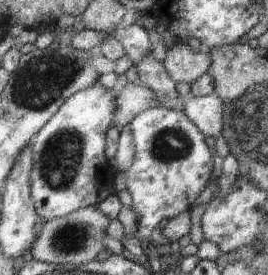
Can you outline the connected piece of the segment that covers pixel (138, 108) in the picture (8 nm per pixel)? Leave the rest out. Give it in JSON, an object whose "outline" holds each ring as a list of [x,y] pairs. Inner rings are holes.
{"outline":[[[140,83],[129,84],[118,91],[117,113],[113,126],[127,125],[135,115],[150,108],[162,108],[162,105],[154,99],[154,93]]]}

